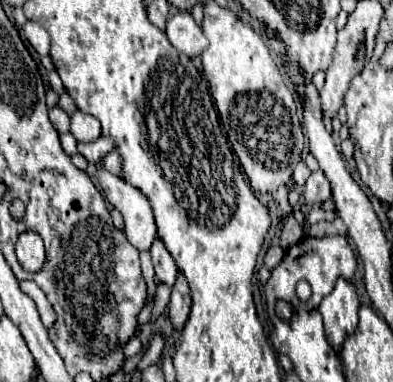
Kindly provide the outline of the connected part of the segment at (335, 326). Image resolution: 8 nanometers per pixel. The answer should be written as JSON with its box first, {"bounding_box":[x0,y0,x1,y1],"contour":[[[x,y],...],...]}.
{"bounding_box":[317,278,359,352],"contour":[[[337,278],[333,292],[321,302],[317,310],[323,316],[331,346],[339,352],[343,340],[357,328],[359,298],[353,282],[349,282],[347,278]]]}

